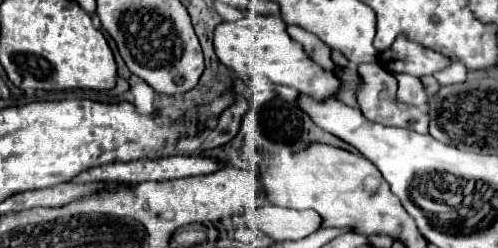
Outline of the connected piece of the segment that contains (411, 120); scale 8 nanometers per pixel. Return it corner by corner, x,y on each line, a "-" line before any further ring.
360,64
358,74
362,76
362,84
360,84
360,90
358,90
358,104
360,104
362,114
370,122
378,122
378,124
384,124
384,126
408,128
408,130
414,130
414,132
420,132
420,134
428,132
428,122
430,122
428,114
422,112
416,106
406,106
406,104
400,104
396,100
398,84
396,84
396,78
390,72
386,72
380,64

